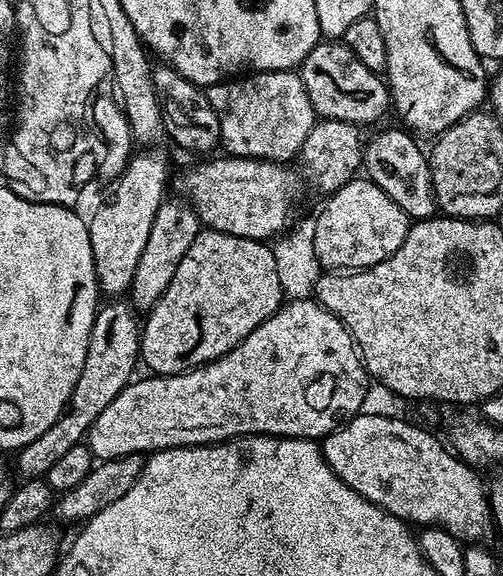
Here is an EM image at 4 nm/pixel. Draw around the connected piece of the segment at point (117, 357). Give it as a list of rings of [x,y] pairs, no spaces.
[[[117,298],[112,302],[102,303],[97,309],[97,317],[87,342],[87,358],[83,358],[83,370],[79,373],[79,382],[69,399],[69,407],[61,413],[50,428],[35,442],[20,449],[17,456],[17,472],[22,481],[39,480],[45,477],[52,464],[71,446],[82,443],[88,437],[89,428],[111,406],[111,402],[134,379],[133,367],[139,364],[141,350],[141,328],[139,316],[132,303]]]

